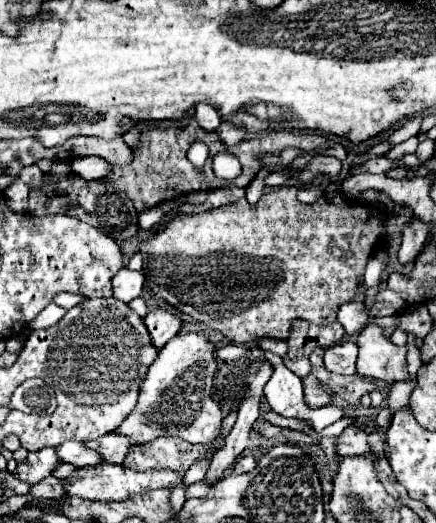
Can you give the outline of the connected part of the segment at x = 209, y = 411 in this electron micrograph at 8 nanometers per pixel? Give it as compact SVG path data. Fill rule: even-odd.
M176 334L158 354L140 384L138 404L132 414L116 428L132 446L144 444L158 436L176 436L192 444L208 444L220 434L222 408L212 400L212 376L216 372L214 344L206 334Z

